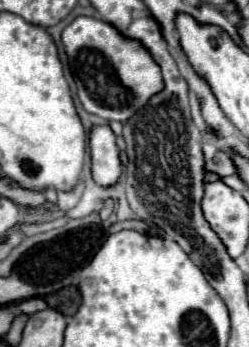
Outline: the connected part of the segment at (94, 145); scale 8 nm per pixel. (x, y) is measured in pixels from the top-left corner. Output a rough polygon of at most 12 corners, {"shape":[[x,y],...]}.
{"shape":[[93,127],[93,179],[111,187],[121,177],[113,131]]}

